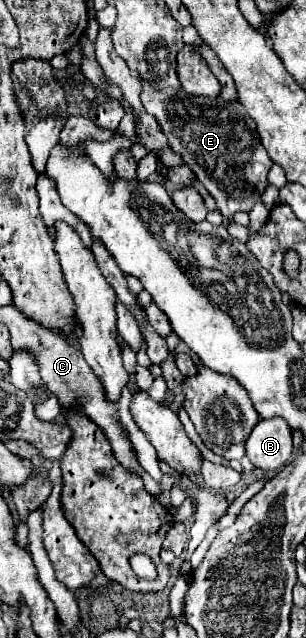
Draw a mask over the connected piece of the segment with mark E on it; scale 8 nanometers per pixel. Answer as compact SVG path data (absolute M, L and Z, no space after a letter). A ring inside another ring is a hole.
M147 80L141 86L145 112L157 118L171 150L185 160L197 180L209 190L217 202L217 210L229 220L237 210L251 210L269 186L267 174L273 162L261 146L255 122L245 108L237 100L225 102L223 98L191 96L181 88L155 90Z

